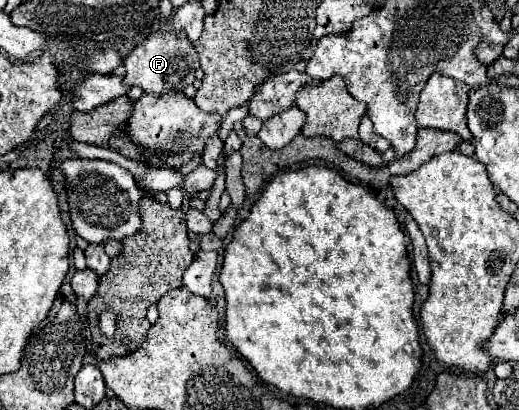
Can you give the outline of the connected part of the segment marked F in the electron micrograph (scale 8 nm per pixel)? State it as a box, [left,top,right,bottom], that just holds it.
[124,32,200,96]

